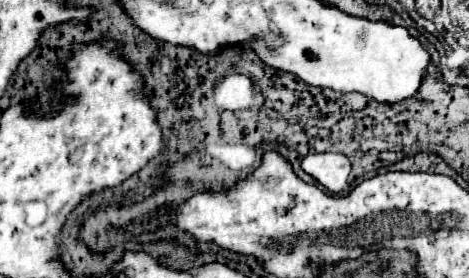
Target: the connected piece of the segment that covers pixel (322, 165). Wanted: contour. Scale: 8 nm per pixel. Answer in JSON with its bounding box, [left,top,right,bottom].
[301,154,351,194]

